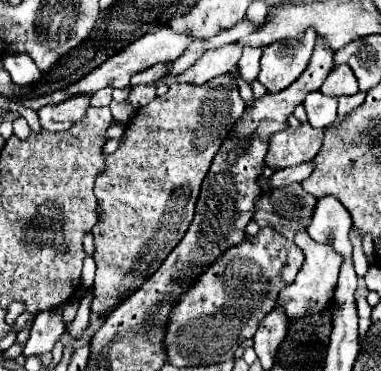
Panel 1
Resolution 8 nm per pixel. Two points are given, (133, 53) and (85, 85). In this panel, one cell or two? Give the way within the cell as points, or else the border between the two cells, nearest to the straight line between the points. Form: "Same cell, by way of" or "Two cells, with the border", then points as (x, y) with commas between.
Same cell, by way of (109, 66)

